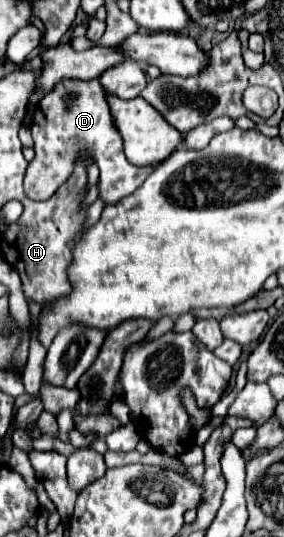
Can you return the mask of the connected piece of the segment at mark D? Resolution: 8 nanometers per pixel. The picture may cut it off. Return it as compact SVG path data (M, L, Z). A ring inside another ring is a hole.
M60 81L60 85L56 85L56 89L52 89L52 93L48 93L48 97L44 97L44 101L38 105L38 115L32 125L32 139L36 155L28 163L32 165L28 169L34 169L38 165L42 167L46 161L74 161L78 147L80 151L92 151L100 167L98 197L104 201L104 205L116 205L126 195L134 193L152 173L152 167L136 167L124 157L124 141L116 131L106 93L98 81ZM68 93L74 95L74 101L70 105L64 103L64 97Z

